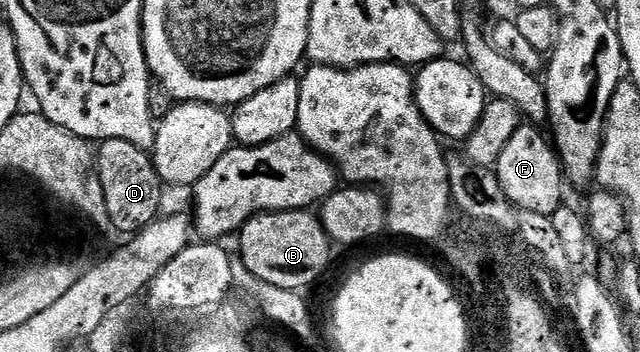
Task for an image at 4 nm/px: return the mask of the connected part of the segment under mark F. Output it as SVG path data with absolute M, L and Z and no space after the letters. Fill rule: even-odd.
M522 123L511 135L507 147L503 147L503 155L499 155L495 172L501 189L509 204L521 213L534 213L552 218L553 213L566 200L565 189L567 182L561 167L561 158L550 138L540 133L538 126L533 123Z

